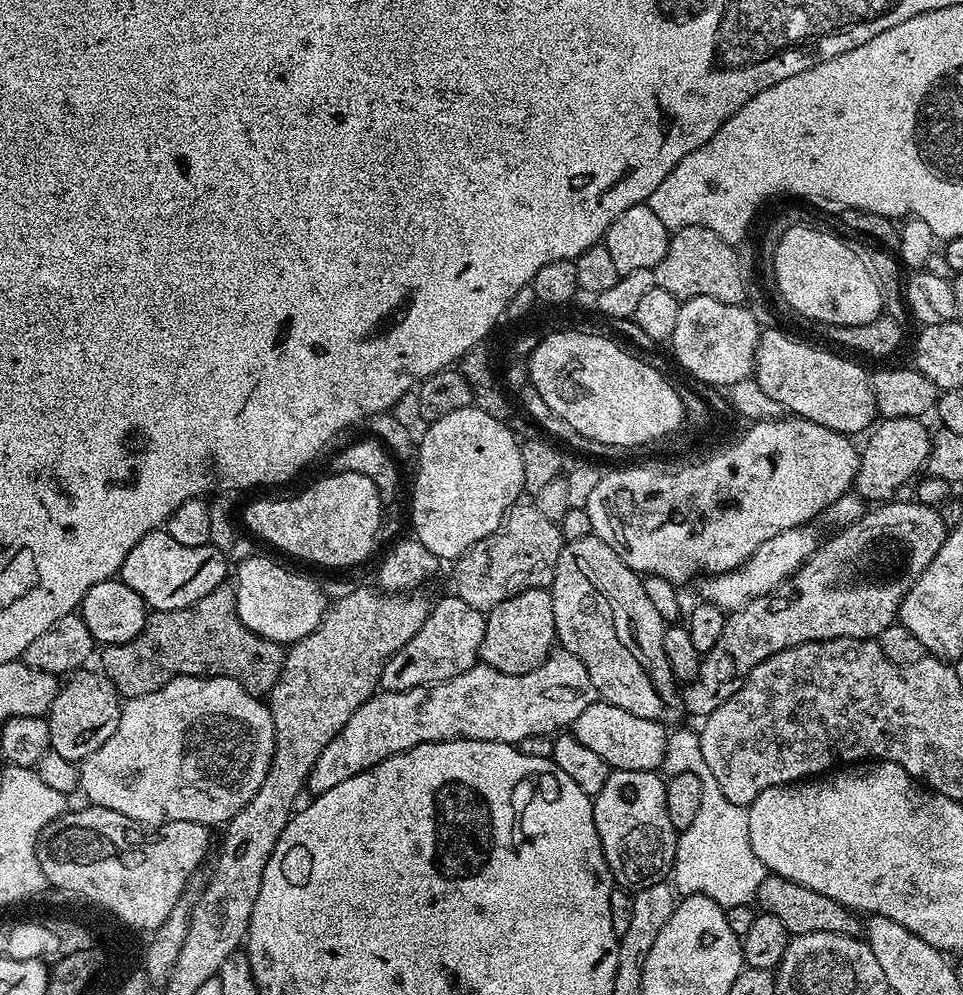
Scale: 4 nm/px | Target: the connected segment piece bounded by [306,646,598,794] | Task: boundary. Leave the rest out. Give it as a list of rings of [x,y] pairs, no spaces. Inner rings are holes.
[[[562,646],[549,652],[537,668],[526,674],[502,674],[489,664],[477,662],[470,670],[446,682],[401,692],[380,690],[350,714],[350,722],[346,722],[330,746],[318,754],[306,788],[312,794],[325,792],[330,786],[338,786],[338,782],[346,782],[346,778],[362,774],[394,754],[423,744],[443,740],[493,740],[516,745],[522,738],[530,738],[530,734],[556,734],[572,725],[574,718],[597,700],[586,666]]]

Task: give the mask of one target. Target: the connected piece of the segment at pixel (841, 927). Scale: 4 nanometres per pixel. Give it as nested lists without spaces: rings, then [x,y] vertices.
[[[765,875],[762,886],[758,886],[755,903],[760,912],[774,914],[786,926],[792,936],[801,936],[811,932],[833,932],[843,936],[859,937],[865,931],[866,924],[853,909],[844,904],[834,902],[834,898],[826,898],[826,894],[818,894],[798,882],[790,882],[790,878]]]

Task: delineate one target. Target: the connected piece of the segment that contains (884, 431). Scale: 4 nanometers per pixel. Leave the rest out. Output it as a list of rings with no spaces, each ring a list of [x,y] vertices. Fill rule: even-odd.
[[[920,418],[881,419],[867,433],[868,441],[862,444],[860,469],[854,485],[857,496],[861,496],[865,502],[891,501],[899,493],[896,491],[908,479],[911,481],[919,468],[923,469],[927,465],[928,456],[932,453],[933,437],[930,432],[928,436],[928,428],[924,423],[925,421]]]

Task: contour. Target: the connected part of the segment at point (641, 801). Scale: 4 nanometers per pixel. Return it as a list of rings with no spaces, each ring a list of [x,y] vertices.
[[[612,770],[609,771],[606,778],[606,786],[602,786],[602,790],[593,799],[592,809],[594,810],[594,826],[598,826],[598,838],[602,842],[602,850],[604,851],[604,857],[606,862],[610,866],[612,871],[613,881],[619,887],[625,890],[639,890],[646,886],[654,886],[661,883],[671,873],[672,863],[676,857],[676,838],[678,835],[678,829],[674,826],[674,822],[670,822],[670,813],[666,811],[666,780],[663,775],[657,774],[655,771],[642,771],[642,770]]]

